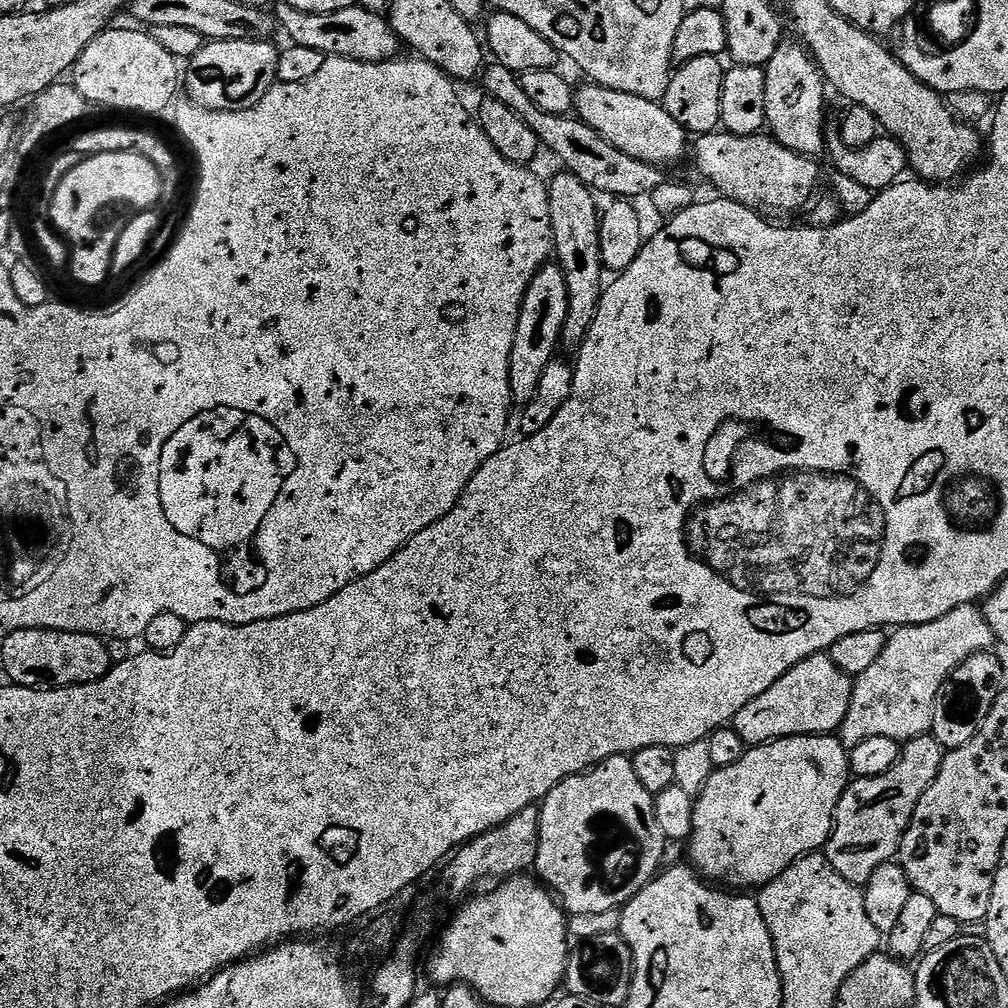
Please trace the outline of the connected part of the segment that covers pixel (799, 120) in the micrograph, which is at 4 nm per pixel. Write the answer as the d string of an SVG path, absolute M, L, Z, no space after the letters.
M781 41L770 62L763 67L766 78L765 127L772 139L786 149L808 159L815 159L826 150L824 94L828 88L823 72L808 50L801 43L794 42Z

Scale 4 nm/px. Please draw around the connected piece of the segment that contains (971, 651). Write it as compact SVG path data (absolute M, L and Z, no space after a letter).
M963 604L950 614L938 618L929 624L910 624L900 626L887 637L885 649L865 673L855 677L850 698L850 710L846 710L846 718L838 729L838 735L845 748L858 746L858 742L866 742L866 738L894 738L907 742L931 733L934 706L942 686L948 680L948 675L966 658L991 649L994 637L986 622L983 611L976 604Z

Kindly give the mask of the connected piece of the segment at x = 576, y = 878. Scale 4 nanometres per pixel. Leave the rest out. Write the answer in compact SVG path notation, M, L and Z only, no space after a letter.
M611 756L586 772L562 781L539 805L540 841L534 865L537 877L571 914L602 914L623 908L661 871L666 841L658 818L654 818L654 796L638 782L628 756Z

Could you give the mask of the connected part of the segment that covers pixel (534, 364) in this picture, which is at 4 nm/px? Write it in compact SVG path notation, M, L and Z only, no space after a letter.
M549 262L534 274L532 285L526 290L520 307L520 317L508 371L512 399L517 405L526 405L534 398L534 394L538 390L538 382L542 382L542 373L546 371L546 366L552 363L557 355L556 347L561 347L567 313L566 278L562 274L559 264Z

